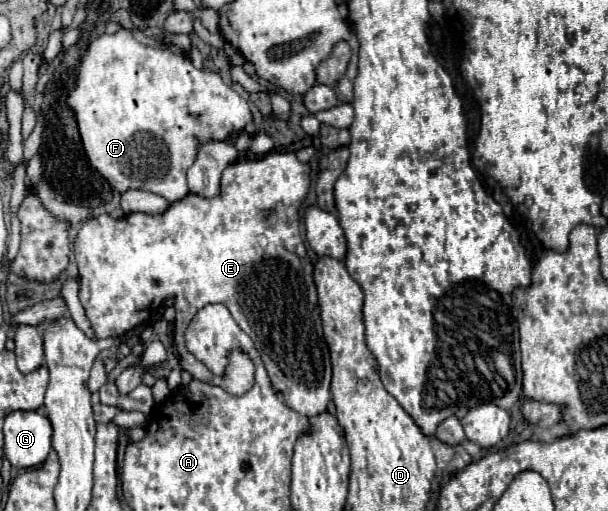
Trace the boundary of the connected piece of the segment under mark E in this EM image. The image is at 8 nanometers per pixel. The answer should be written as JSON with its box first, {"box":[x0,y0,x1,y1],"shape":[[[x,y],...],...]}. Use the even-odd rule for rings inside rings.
{"box":[74,152,330,416],"shape":[[[268,152],[264,154],[262,158],[240,158],[232,164],[226,166],[226,170],[222,172],[222,180],[220,180],[220,194],[214,196],[214,198],[204,198],[204,196],[198,196],[194,192],[188,192],[182,200],[178,202],[172,202],[168,206],[166,212],[162,214],[144,214],[144,212],[132,212],[132,214],[126,214],[124,218],[112,218],[110,214],[100,214],[96,218],[90,218],[86,222],[82,222],[76,238],[74,238],[74,258],[76,258],[76,264],[78,264],[78,272],[80,272],[80,302],[82,306],[86,308],[86,316],[88,320],[92,322],[92,328],[96,330],[96,336],[98,338],[110,338],[110,336],[124,336],[128,330],[132,330],[134,326],[138,326],[140,322],[144,322],[144,310],[156,310],[162,300],[166,298],[174,298],[174,304],[176,304],[176,328],[174,328],[174,344],[176,344],[176,350],[180,354],[180,364],[186,372],[192,374],[194,380],[200,380],[200,382],[210,382],[212,384],[212,378],[214,374],[200,362],[196,360],[184,346],[184,330],[188,326],[188,322],[194,318],[196,310],[200,310],[202,306],[206,304],[224,304],[234,322],[252,338],[252,342],[256,344],[256,350],[260,352],[262,356],[262,364],[270,376],[270,382],[272,382],[272,388],[284,396],[286,404],[300,412],[302,416],[316,416],[320,414],[320,410],[328,410],[328,402],[330,402],[330,354],[328,354],[328,344],[324,340],[324,334],[322,334],[322,320],[320,320],[320,306],[318,306],[318,296],[316,296],[316,286],[314,286],[314,278],[312,278],[312,262],[308,258],[308,252],[306,252],[306,246],[304,246],[304,240],[300,236],[300,206],[306,198],[310,190],[310,164],[304,164],[296,158],[294,152]]]}

